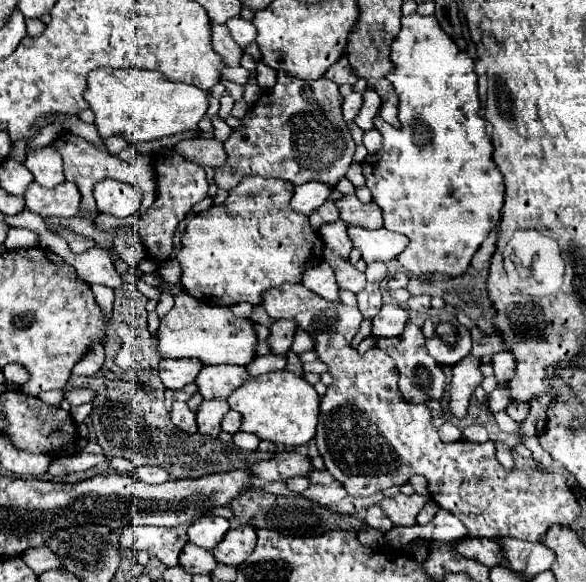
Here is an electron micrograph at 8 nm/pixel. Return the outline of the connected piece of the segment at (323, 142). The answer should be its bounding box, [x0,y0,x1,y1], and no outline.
[215,73,355,191]

